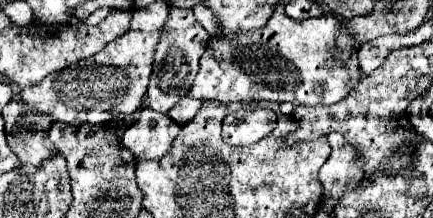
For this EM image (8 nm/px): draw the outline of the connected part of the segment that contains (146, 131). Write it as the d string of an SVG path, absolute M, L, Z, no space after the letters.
M144 108L140 120L126 128L122 136L122 144L136 158L162 158L170 152L174 138L180 134L180 126L170 120L166 114L158 114L150 108Z

